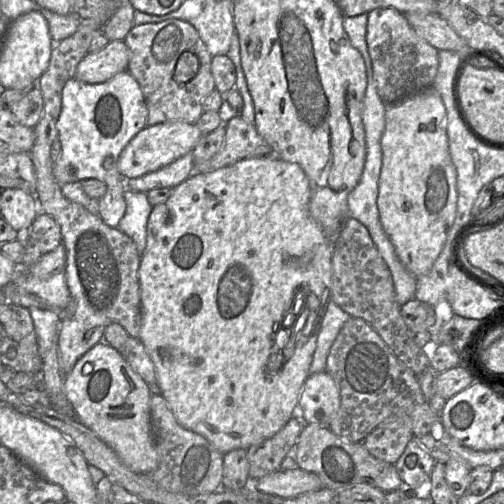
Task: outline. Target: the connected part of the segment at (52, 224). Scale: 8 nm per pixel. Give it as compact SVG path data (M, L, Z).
M39 211L37 217L28 228L26 245L37 246L42 255L48 254L62 243L61 229L55 219Z

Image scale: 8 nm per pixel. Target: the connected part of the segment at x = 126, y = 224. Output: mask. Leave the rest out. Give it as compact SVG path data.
M125 191L124 198L126 212L117 228L133 240L137 250L142 254L146 247L147 224L153 206L145 192Z

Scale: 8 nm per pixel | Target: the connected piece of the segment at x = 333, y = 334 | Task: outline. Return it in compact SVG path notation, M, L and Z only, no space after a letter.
M333 300L328 303L317 338L317 346L310 366L310 374L326 371L330 349L341 328L351 316L343 311Z

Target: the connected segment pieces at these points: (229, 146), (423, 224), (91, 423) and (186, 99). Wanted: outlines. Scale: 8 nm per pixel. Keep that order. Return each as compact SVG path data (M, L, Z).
M235 114L225 127L220 151L203 163L196 163L194 172L207 173L229 166L239 160L272 155L271 147L259 135L254 124Z
M433 87L385 104L377 206L397 257L415 277L431 270L456 217L457 172L449 154L446 128L446 109Z
M104 341L96 344L66 375L64 387L78 420L112 448L130 470L135 473L152 473L158 467L159 455L151 426L151 386L130 367L119 351Z
M180 19L134 25L124 42L129 51L127 70L139 83L147 104L147 124L173 121L196 123L204 112L202 101L215 89L215 82L211 71L212 56L195 28Z

